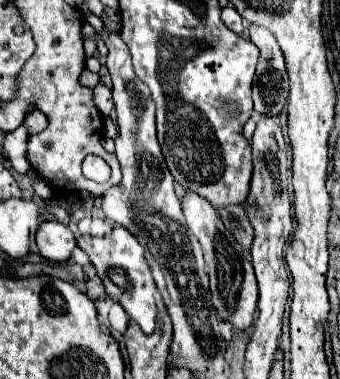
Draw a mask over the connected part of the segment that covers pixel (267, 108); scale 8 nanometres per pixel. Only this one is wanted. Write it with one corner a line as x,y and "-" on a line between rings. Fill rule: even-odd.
250,26
250,40
260,48
260,58
252,84
254,110
262,114
278,114
288,98
288,74
284,54
272,32
260,26

